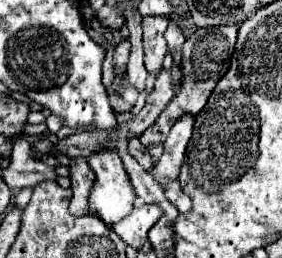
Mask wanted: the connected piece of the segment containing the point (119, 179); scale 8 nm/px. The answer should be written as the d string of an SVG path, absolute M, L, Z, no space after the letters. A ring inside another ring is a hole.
M97 149L87 157L89 167L95 171L95 187L91 189L91 209L107 223L113 225L131 213L135 193L127 179L127 171L117 149Z

